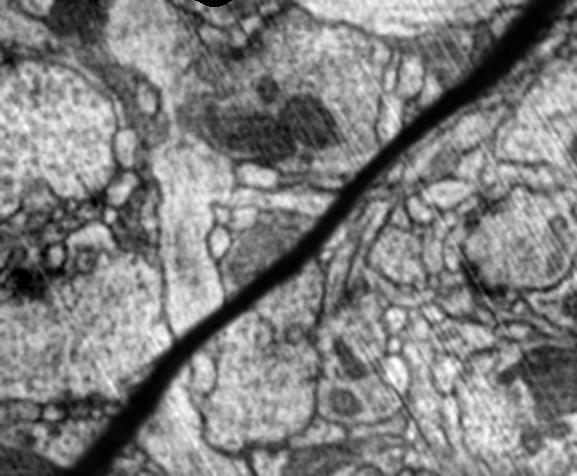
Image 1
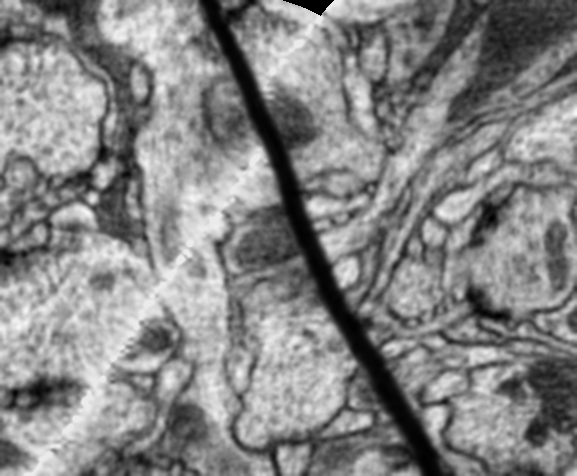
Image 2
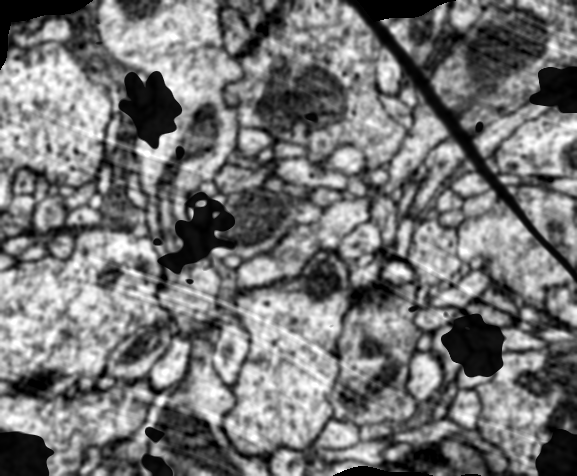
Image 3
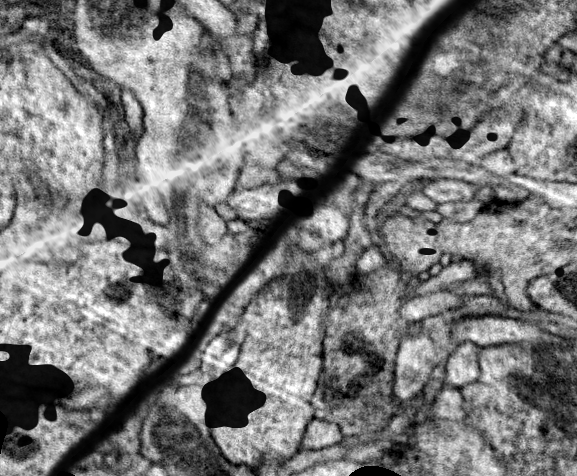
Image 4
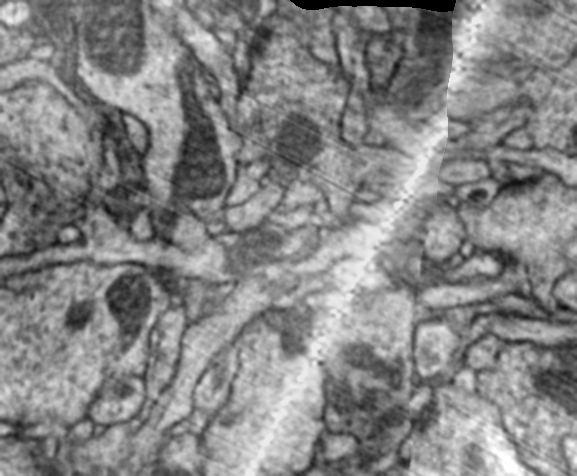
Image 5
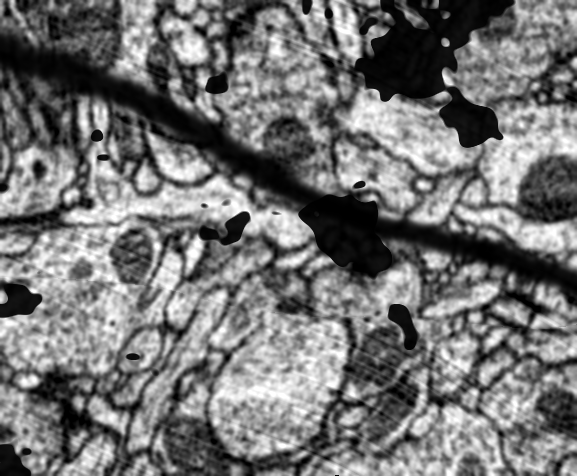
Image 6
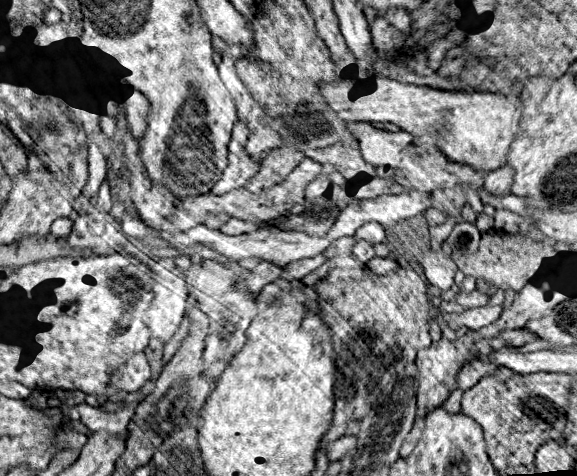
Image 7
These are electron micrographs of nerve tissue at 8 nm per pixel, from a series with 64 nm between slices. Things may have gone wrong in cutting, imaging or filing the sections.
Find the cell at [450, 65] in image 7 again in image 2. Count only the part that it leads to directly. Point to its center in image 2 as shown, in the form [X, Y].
[399, 115]

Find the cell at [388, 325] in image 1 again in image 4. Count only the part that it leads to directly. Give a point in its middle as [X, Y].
[417, 308]

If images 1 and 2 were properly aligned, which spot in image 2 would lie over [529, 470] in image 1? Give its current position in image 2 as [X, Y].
[534, 462]

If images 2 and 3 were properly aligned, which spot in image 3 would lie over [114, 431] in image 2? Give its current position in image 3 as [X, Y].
[102, 437]

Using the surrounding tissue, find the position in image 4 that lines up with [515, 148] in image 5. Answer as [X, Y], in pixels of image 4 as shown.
[499, 170]

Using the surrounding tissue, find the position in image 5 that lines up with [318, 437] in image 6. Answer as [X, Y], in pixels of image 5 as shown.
[309, 469]

